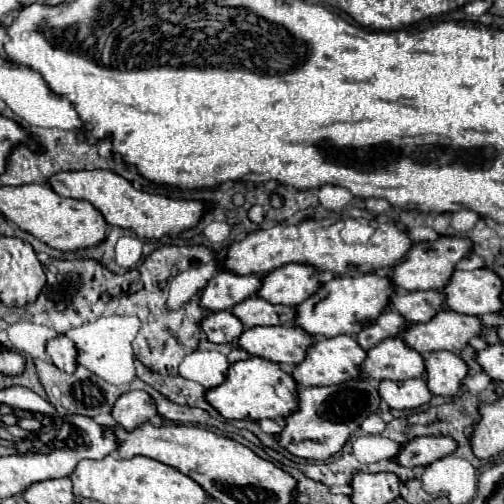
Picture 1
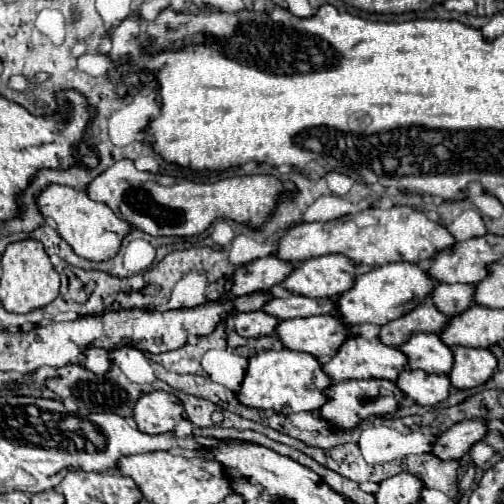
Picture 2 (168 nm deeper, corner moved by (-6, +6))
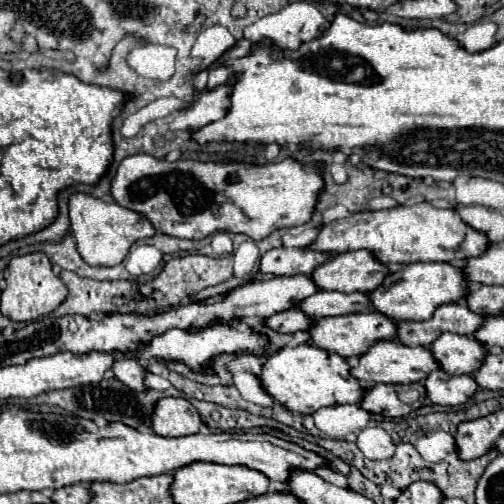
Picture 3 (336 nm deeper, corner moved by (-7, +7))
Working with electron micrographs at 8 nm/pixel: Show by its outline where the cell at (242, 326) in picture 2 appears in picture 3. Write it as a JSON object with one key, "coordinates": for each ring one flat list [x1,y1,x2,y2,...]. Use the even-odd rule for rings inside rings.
{"coordinates":[[288,309,288,311,280,311,274,313,272,317,268,317,264,321,266,327,278,331,278,333,296,333,296,331,304,331,308,329,312,323,312,319,308,315,304,315,300,309]]}

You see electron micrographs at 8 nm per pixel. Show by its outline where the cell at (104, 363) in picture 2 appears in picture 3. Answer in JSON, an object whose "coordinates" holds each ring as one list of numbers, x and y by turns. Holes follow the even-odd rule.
{"coordinates":[[120,357,120,361,116,361,116,365,112,365,112,373,116,379,120,379,130,389,134,389,134,391,144,389,144,383,142,383,144,367,136,359]]}

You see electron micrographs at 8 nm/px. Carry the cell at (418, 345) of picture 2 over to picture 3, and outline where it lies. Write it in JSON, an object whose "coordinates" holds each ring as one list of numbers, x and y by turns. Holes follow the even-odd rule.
{"coordinates":[[442,333,428,349,448,375,470,375,488,353,476,339,456,333]]}

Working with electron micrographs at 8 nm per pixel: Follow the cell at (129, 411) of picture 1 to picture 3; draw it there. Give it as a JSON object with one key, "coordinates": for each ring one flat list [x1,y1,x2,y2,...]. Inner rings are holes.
{"coordinates":[[160,397,152,413,152,431,164,437,192,435,202,425,198,411,182,397]]}

